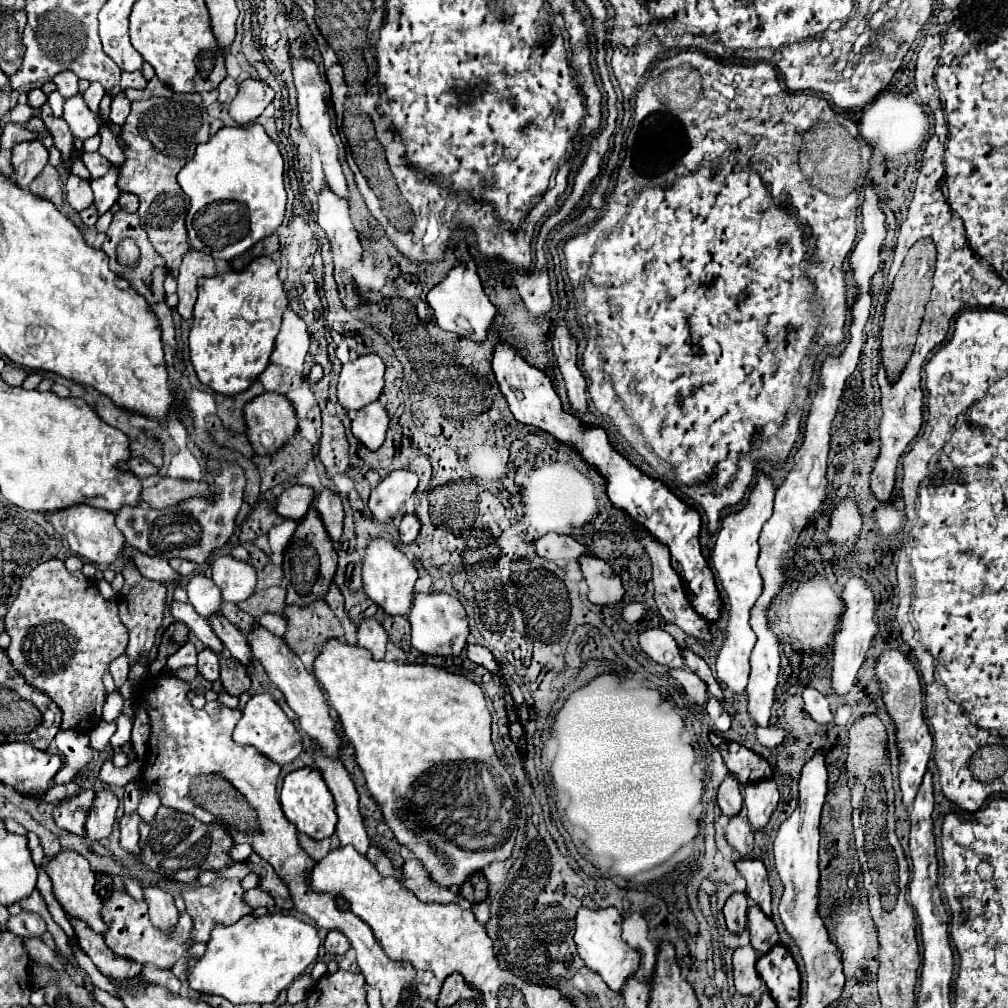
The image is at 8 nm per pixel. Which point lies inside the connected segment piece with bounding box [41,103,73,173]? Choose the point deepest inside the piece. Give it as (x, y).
(62, 139)

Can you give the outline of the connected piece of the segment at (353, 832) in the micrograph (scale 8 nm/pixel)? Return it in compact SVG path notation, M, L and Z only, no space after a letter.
M313 743L313 761L317 763L317 769L323 773L323 779L337 803L339 823L335 833L341 845L353 845L361 855L367 855L369 835L363 827L363 817L359 813L359 797L349 771L341 765L341 761L323 755L319 745L315 743Z

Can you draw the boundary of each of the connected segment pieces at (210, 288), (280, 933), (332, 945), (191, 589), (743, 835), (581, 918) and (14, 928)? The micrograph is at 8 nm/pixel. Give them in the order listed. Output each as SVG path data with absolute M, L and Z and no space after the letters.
M257 257L239 273L227 271L217 277L199 279L199 297L195 303L195 319L189 335L191 363L199 381L211 387L215 393L229 395L229 397L243 393L265 371L269 363L269 355L273 351L275 337L281 327L281 315L289 305L287 295L283 291L283 283L277 279L277 271L279 267L271 257Z
M267 913L263 917L247 915L239 919L235 925L217 925L211 931L211 939L207 941L207 951L197 959L195 967L187 975L187 983L191 991L203 993L203 995L219 995L235 1005L247 1005L247 1003L273 1003L283 989L287 989L299 975L305 973L309 965L315 963L317 951L319 951L321 939L317 935L317 929L293 915L287 913Z
M329 931L325 939L325 949L333 955L345 955L349 949L349 941L341 931Z
M195 573L189 579L189 583L187 583L187 595L189 595L189 603L195 607L195 611L199 615L207 617L207 615L213 615L213 613L219 611L221 591L203 573Z
M733 815L729 819L725 835L727 835L727 841L739 851L741 857L747 857L751 853L751 849L753 849L753 831L751 831L751 825L745 817Z
M615 907L597 909L597 911L579 909L577 919L575 919L575 925L577 925L575 943L577 943L579 957L585 961L585 965L591 971L601 975L601 979L613 991L621 991L625 981L635 975L635 971L639 969L639 961L641 961L641 953L637 949L631 949L621 939L621 923L623 923L623 917L619 915L619 911Z
M21 911L19 915L9 919L7 931L19 937L41 937L47 931L47 925L39 913Z

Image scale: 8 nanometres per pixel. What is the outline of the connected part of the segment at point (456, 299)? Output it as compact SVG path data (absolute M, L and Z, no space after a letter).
M461 241L455 247L455 257L457 257L457 263L447 273L447 277L437 287L433 287L429 291L427 303L433 309L435 321L441 329L455 331L459 337L467 337L471 341L481 343L487 339L487 327L491 327L497 311L481 287L481 281L479 281L477 271L475 271L475 259L469 253L465 241Z

